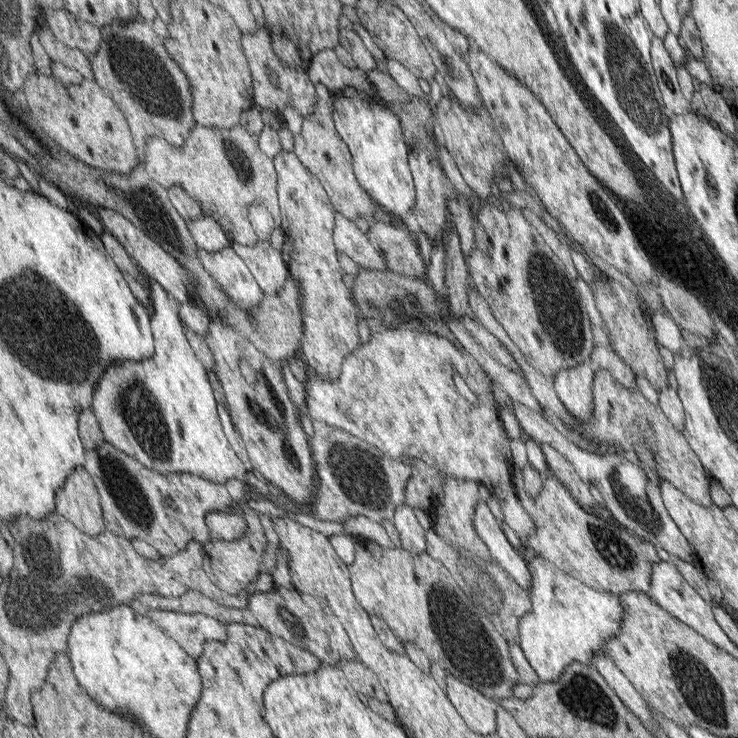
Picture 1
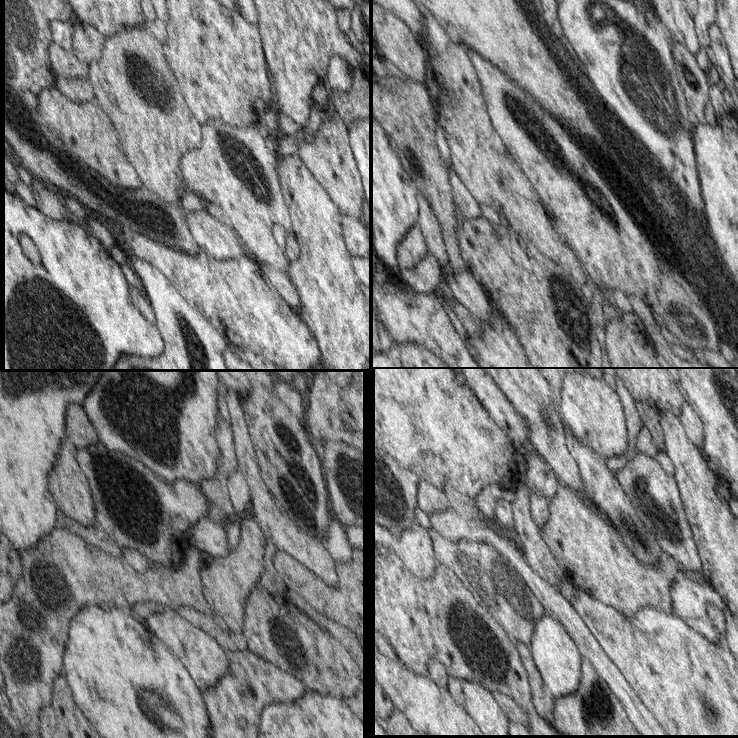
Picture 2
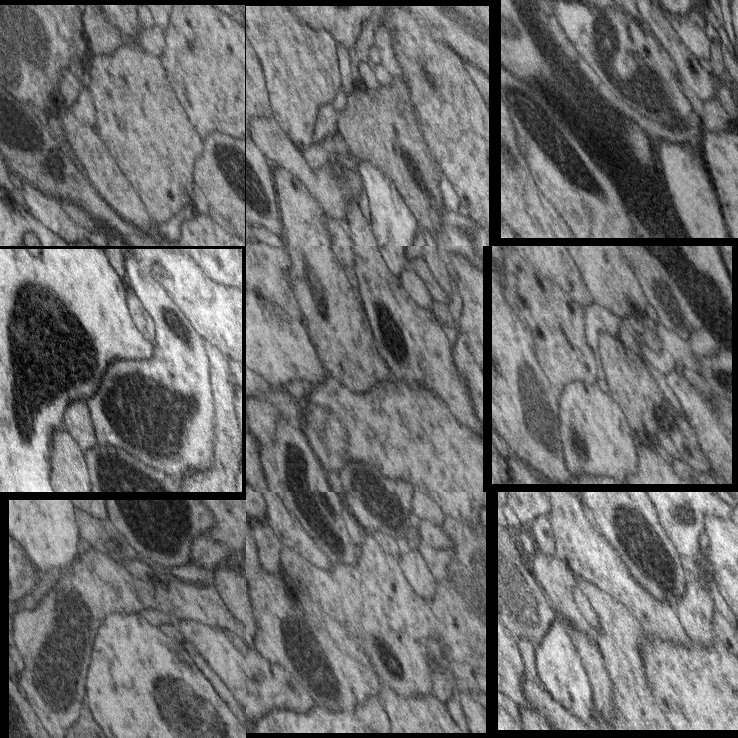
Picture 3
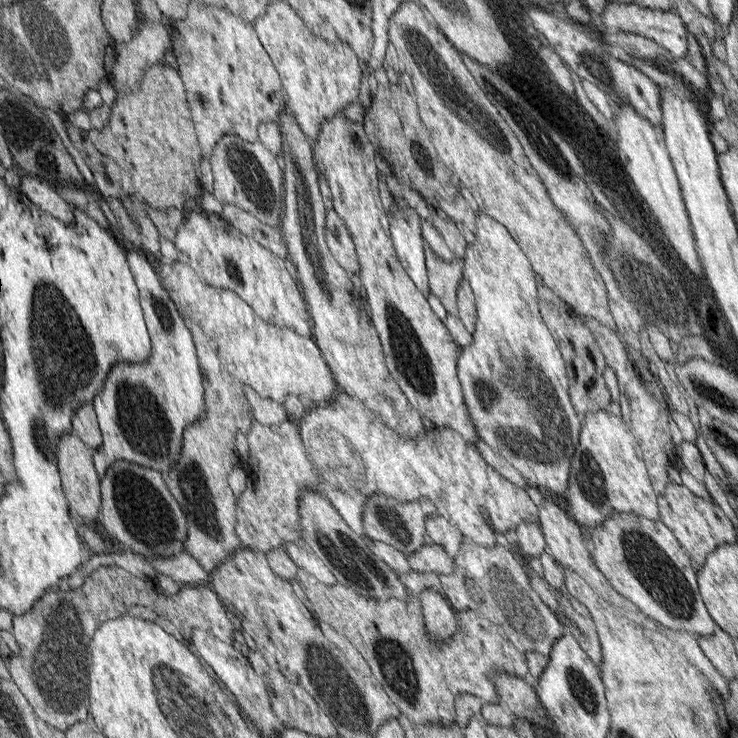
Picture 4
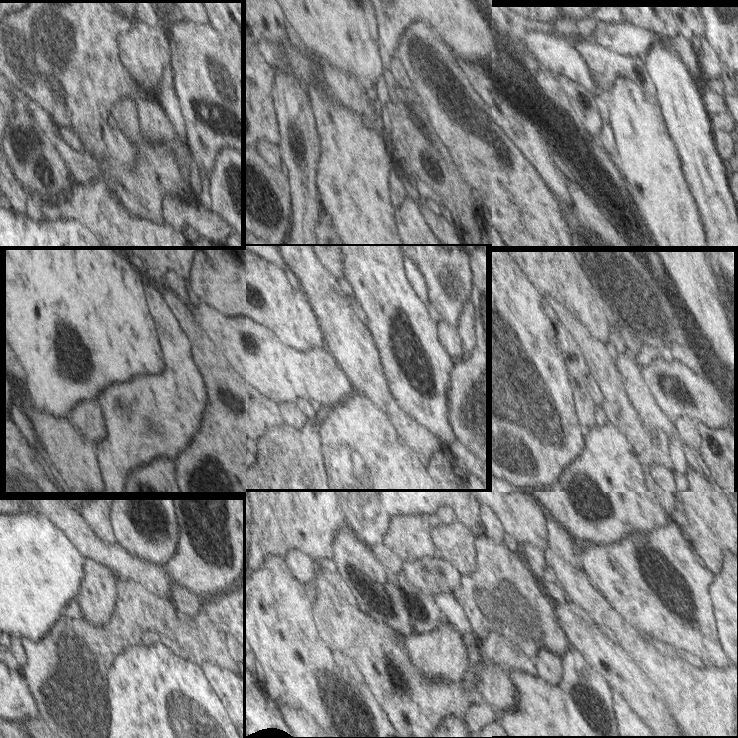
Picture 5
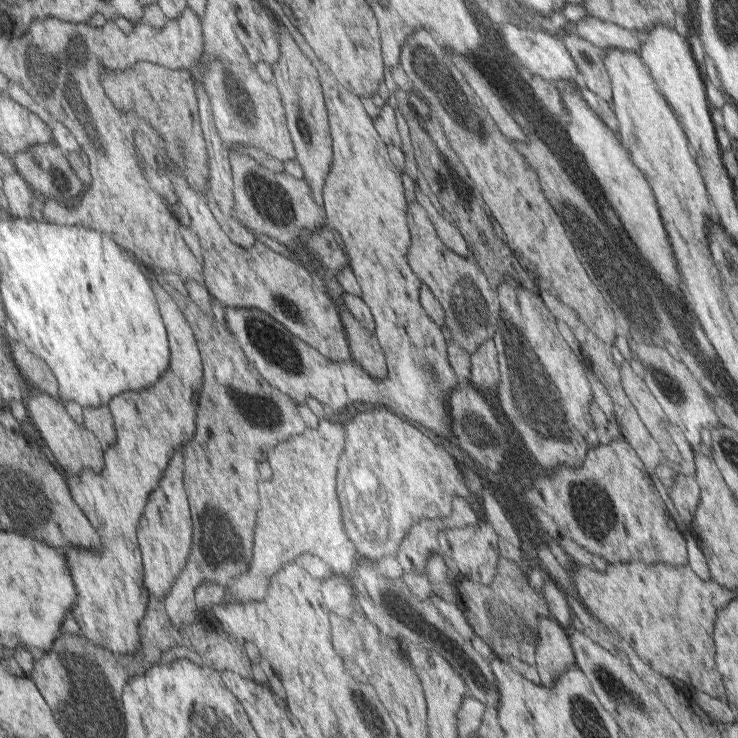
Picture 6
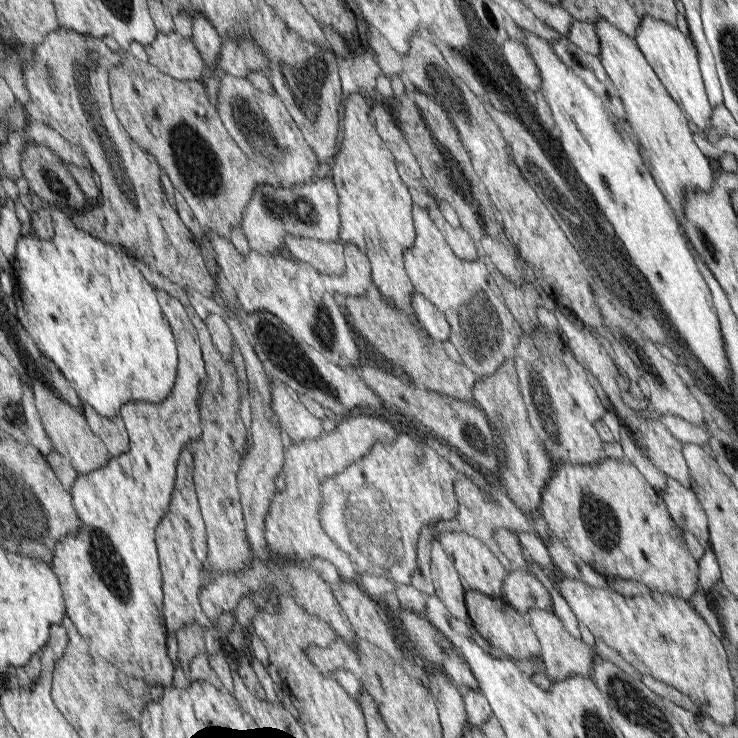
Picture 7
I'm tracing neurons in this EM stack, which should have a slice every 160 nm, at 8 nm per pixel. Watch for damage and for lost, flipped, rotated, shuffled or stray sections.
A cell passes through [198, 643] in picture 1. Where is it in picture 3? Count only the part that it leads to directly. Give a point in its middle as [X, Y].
[238, 671]

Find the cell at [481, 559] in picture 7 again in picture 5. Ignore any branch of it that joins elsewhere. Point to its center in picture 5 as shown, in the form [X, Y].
[456, 543]

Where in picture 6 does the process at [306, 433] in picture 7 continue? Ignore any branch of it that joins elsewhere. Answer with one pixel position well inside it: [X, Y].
[242, 418]

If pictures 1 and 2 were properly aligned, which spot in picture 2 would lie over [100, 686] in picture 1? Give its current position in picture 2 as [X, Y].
[97, 693]

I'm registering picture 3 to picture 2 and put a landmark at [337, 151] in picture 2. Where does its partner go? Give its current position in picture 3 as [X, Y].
[329, 156]

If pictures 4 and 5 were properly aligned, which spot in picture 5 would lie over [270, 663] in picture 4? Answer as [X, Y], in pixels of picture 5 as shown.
[265, 669]

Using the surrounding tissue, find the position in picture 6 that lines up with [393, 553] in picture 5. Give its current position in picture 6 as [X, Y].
[395, 547]

